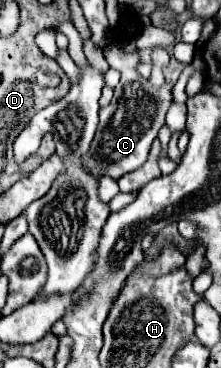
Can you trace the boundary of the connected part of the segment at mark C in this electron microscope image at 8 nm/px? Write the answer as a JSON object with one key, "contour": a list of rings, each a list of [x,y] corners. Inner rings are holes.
{"contour":[[[104,47],[104,57],[110,67],[120,71],[120,85],[116,85],[114,97],[108,107],[100,109],[98,133],[92,141],[90,153],[82,159],[82,163],[94,173],[94,177],[102,177],[110,173],[110,177],[122,177],[130,171],[136,171],[144,165],[150,145],[156,139],[160,127],[164,125],[166,111],[172,103],[172,85],[164,85],[154,89],[148,79],[138,73],[138,51],[124,53],[118,47]]]}

